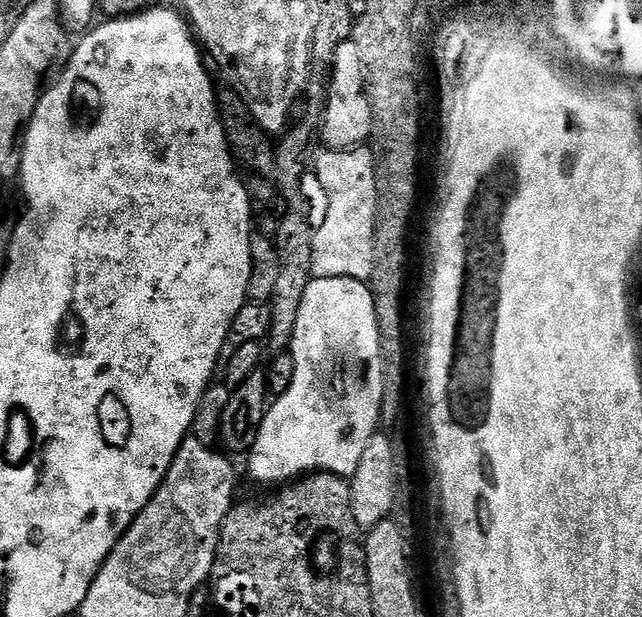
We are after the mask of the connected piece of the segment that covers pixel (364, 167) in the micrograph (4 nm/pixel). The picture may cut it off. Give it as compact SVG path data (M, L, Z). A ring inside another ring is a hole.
M367 147L349 148L347 150L324 150L316 160L316 176L324 187L324 196L328 199L328 209L324 212L324 221L315 229L311 275L315 278L354 278L361 282L371 281L374 270L374 234L376 233L376 163L372 161L371 151Z

